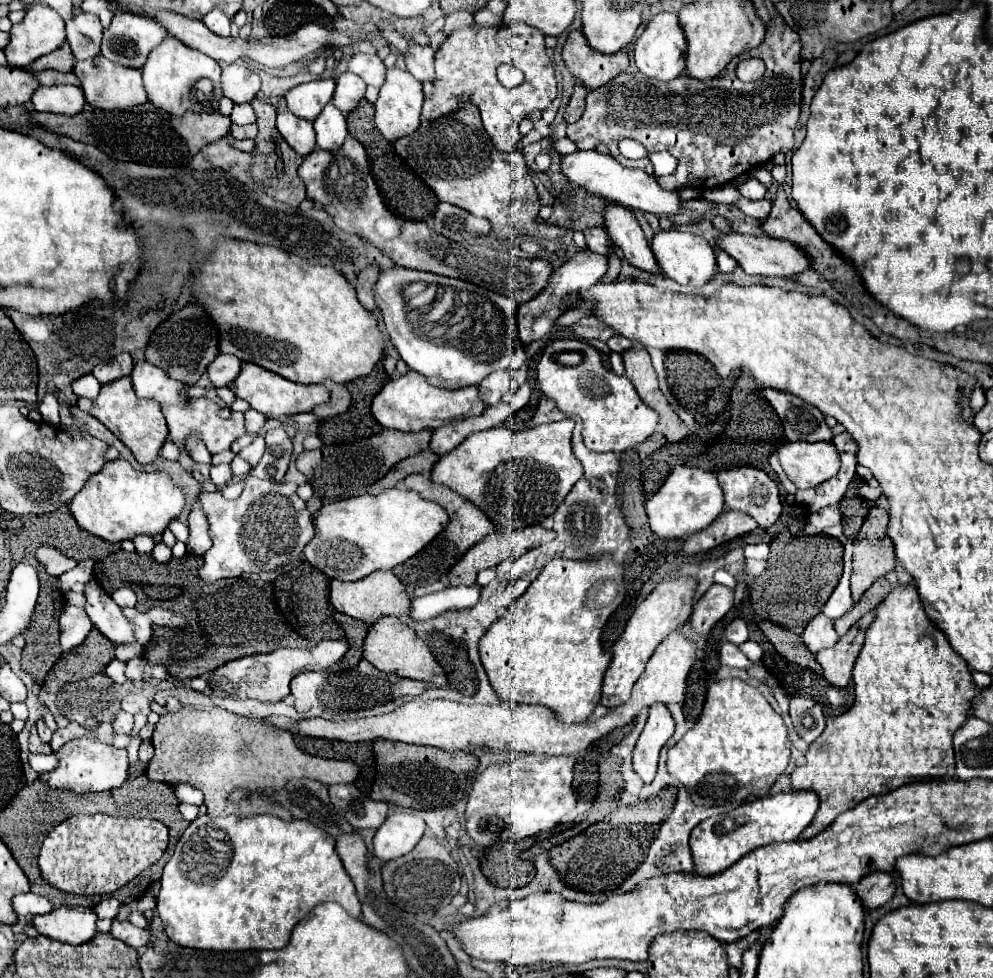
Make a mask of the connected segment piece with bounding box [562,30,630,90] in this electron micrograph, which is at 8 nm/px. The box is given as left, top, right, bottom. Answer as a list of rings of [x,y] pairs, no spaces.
[[[582,30],[570,32],[562,56],[568,70],[590,90],[608,84],[630,64],[626,50],[620,50],[616,54],[602,54],[592,50],[592,46],[584,40]]]

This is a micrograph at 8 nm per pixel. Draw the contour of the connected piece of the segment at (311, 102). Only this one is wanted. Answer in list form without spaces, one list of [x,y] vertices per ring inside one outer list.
[[[322,78],[322,80],[314,80],[314,82],[296,86],[294,90],[286,94],[288,110],[312,122],[318,116],[318,112],[332,100],[334,86],[336,84],[332,78]]]

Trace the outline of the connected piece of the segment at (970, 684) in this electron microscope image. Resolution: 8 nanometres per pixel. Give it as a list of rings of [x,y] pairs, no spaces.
[[[914,582],[898,584],[876,608],[876,618],[866,632],[864,646],[852,670],[852,680],[854,704],[846,712],[826,718],[824,736],[812,742],[804,756],[806,762],[796,766],[790,774],[794,790],[814,790],[820,798],[820,808],[812,824],[800,834],[800,840],[816,836],[828,828],[838,814],[858,806],[868,796],[880,796],[904,784],[928,778],[954,778],[952,736],[968,718],[976,684],[964,658],[952,650],[944,632],[924,612]]]

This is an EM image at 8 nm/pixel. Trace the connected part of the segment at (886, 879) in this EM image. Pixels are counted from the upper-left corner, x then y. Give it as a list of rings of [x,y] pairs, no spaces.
[[[872,872],[864,876],[864,880],[860,880],[860,884],[856,886],[856,892],[866,908],[876,908],[886,904],[894,896],[894,890],[896,884],[892,872]]]

